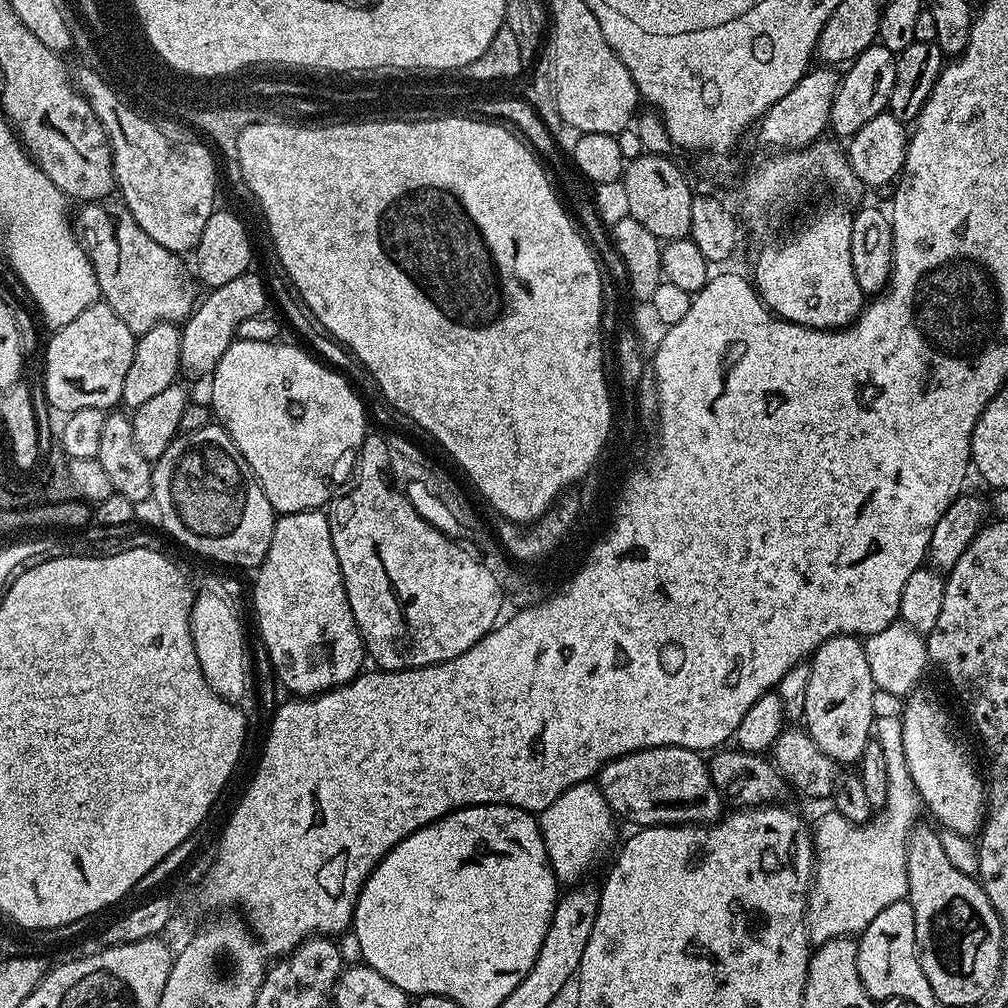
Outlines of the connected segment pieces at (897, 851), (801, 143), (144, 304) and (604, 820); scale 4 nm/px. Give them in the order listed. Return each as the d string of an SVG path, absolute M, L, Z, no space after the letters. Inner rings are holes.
M884 716L875 721L875 739L880 741L888 763L888 793L883 808L879 809L864 824L855 824L835 810L828 813L814 824L812 843L816 854L816 867L812 873L812 882L808 889L808 939L819 946L839 936L855 937L864 931L874 917L886 906L905 899L907 886L907 840L912 828L918 824L916 815L922 812L922 801L914 786L914 778L910 778L910 766L906 764L906 754L902 746L902 726L897 717Z
M832 66L813 67L770 110L766 110L758 121L760 140L768 150L799 150L821 139L828 128L830 106L840 85L841 73Z
M115 199L88 202L81 208L84 209L80 213L75 213L74 227L79 235L80 245L92 260L103 303L108 304L110 310L114 310L114 314L118 314L118 318L122 318L122 322L126 322L126 326L130 326L130 330L137 334L150 330L150 326L161 322L187 320L198 303L198 295L196 296L197 285L190 276L188 281L188 276L180 265L181 257L166 250L166 246L154 242L154 238L150 238L150 234L146 234L146 230L142 230L142 226L134 222L130 210Z
M583 780L581 784L570 786L546 810L539 813L542 842L546 842L546 854L554 870L557 881L564 886L572 886L592 868L592 859L612 840L612 820L614 813L602 794L599 783Z

